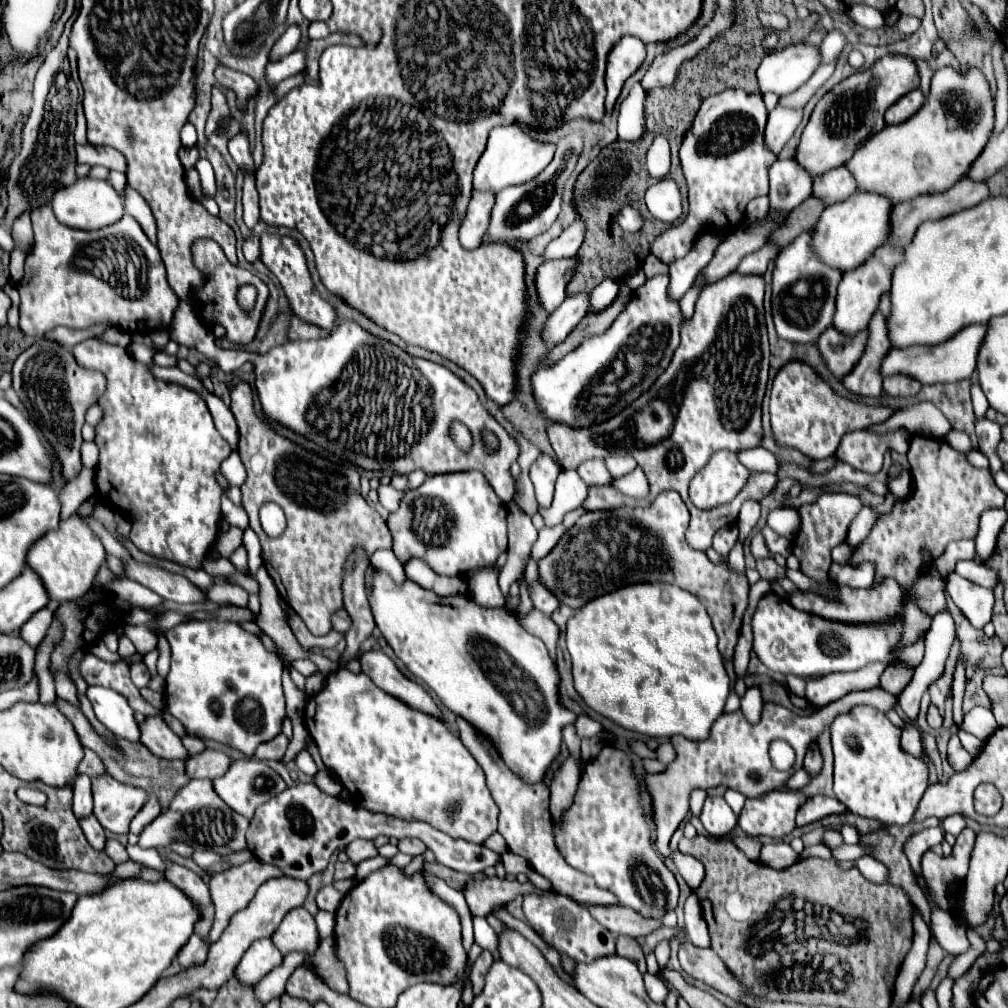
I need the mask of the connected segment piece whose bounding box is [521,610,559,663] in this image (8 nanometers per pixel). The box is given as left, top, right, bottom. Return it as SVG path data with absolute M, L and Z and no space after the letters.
M531 610L529 614L525 614L525 616L521 618L521 624L523 624L523 628L525 628L527 632L539 636L539 638L547 644L547 648L549 648L549 652L551 652L550 656L556 663L555 646L557 646L557 638L559 638L559 628L557 628L557 624L555 624L549 616L541 614L539 610Z

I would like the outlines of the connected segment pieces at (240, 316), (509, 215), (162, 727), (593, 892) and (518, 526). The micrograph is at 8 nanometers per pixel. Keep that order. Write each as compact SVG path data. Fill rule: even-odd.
M199 240L195 242L195 248L193 248L193 258L195 258L195 264L209 274L209 280L205 282L205 286L201 290L195 290L193 292L193 310L195 314L201 318L203 324L207 324L209 328L215 326L215 324L223 324L225 330L229 332L229 336L225 334L225 338L229 338L231 342L237 342L237 344L247 344L253 340L255 332L257 332L257 326L259 326L259 318L263 314L263 308L265 308L265 302L267 302L267 286L259 280L259 278L245 278L245 270L233 270L233 266L229 264L229 260L223 256L221 248L211 242L211 240ZM245 284L251 284L257 288L257 300L255 300L255 306L253 310L243 310L239 304L237 304L237 290Z
M575 130L567 136L559 138L557 152L551 164L533 180L519 184L519 186L507 186L497 194L495 212L491 216L491 228L487 232L489 240L531 240L545 230L551 228L551 224L557 220L561 212L561 198L563 198L563 186L571 172L575 170L577 158L583 152L583 132Z
M147 716L145 722L139 726L139 730L141 742L157 756L163 756L167 760L189 756L185 746L181 744L181 738L163 722L161 716Z
M457 718L459 724L459 734L461 734L461 742L463 746L473 754L473 758L477 760L477 764L483 768L485 778L487 778L487 788L499 808L499 834L507 840L507 846L513 854L523 856L525 860L529 860L529 864L533 866L533 870L541 876L545 876L551 882L553 892L563 894L563 896L571 896L573 900L581 902L581 904L589 904L589 906L615 906L619 904L619 900L613 896L613 892L603 890L595 884L595 880L575 868L571 868L563 856L559 856L559 850L555 848L555 840L553 840L553 820L551 820L551 812L549 812L549 788L543 782L537 784L527 784L523 782L501 758L499 750L495 746L491 746L489 742L485 742L483 734L471 726L467 720Z
M513 502L507 504L507 536L507 564L499 574L499 586L503 594L509 592L511 582L519 580L525 574L531 546L537 540L537 528L531 524L531 516Z

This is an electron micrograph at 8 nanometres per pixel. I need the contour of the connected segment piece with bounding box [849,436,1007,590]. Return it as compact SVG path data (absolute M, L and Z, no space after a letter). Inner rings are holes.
M913 436L907 452L911 474L917 478L913 494L901 502L895 502L893 510L877 520L865 540L857 544L849 564L855 568L863 562L875 564L873 582L879 584L885 578L893 578L901 588L911 588L923 574L925 552L931 560L937 560L945 546L953 540L975 538L979 530L979 516L989 508L1003 508L1007 494L1003 494L989 470L979 470L967 462L963 452L957 452L943 438Z

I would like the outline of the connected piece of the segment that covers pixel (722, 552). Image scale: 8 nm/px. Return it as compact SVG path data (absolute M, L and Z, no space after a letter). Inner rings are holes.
M731 524L727 528L721 528L715 536L713 536L713 550L719 554L719 556L727 556L729 550L735 546L737 542L737 526Z

